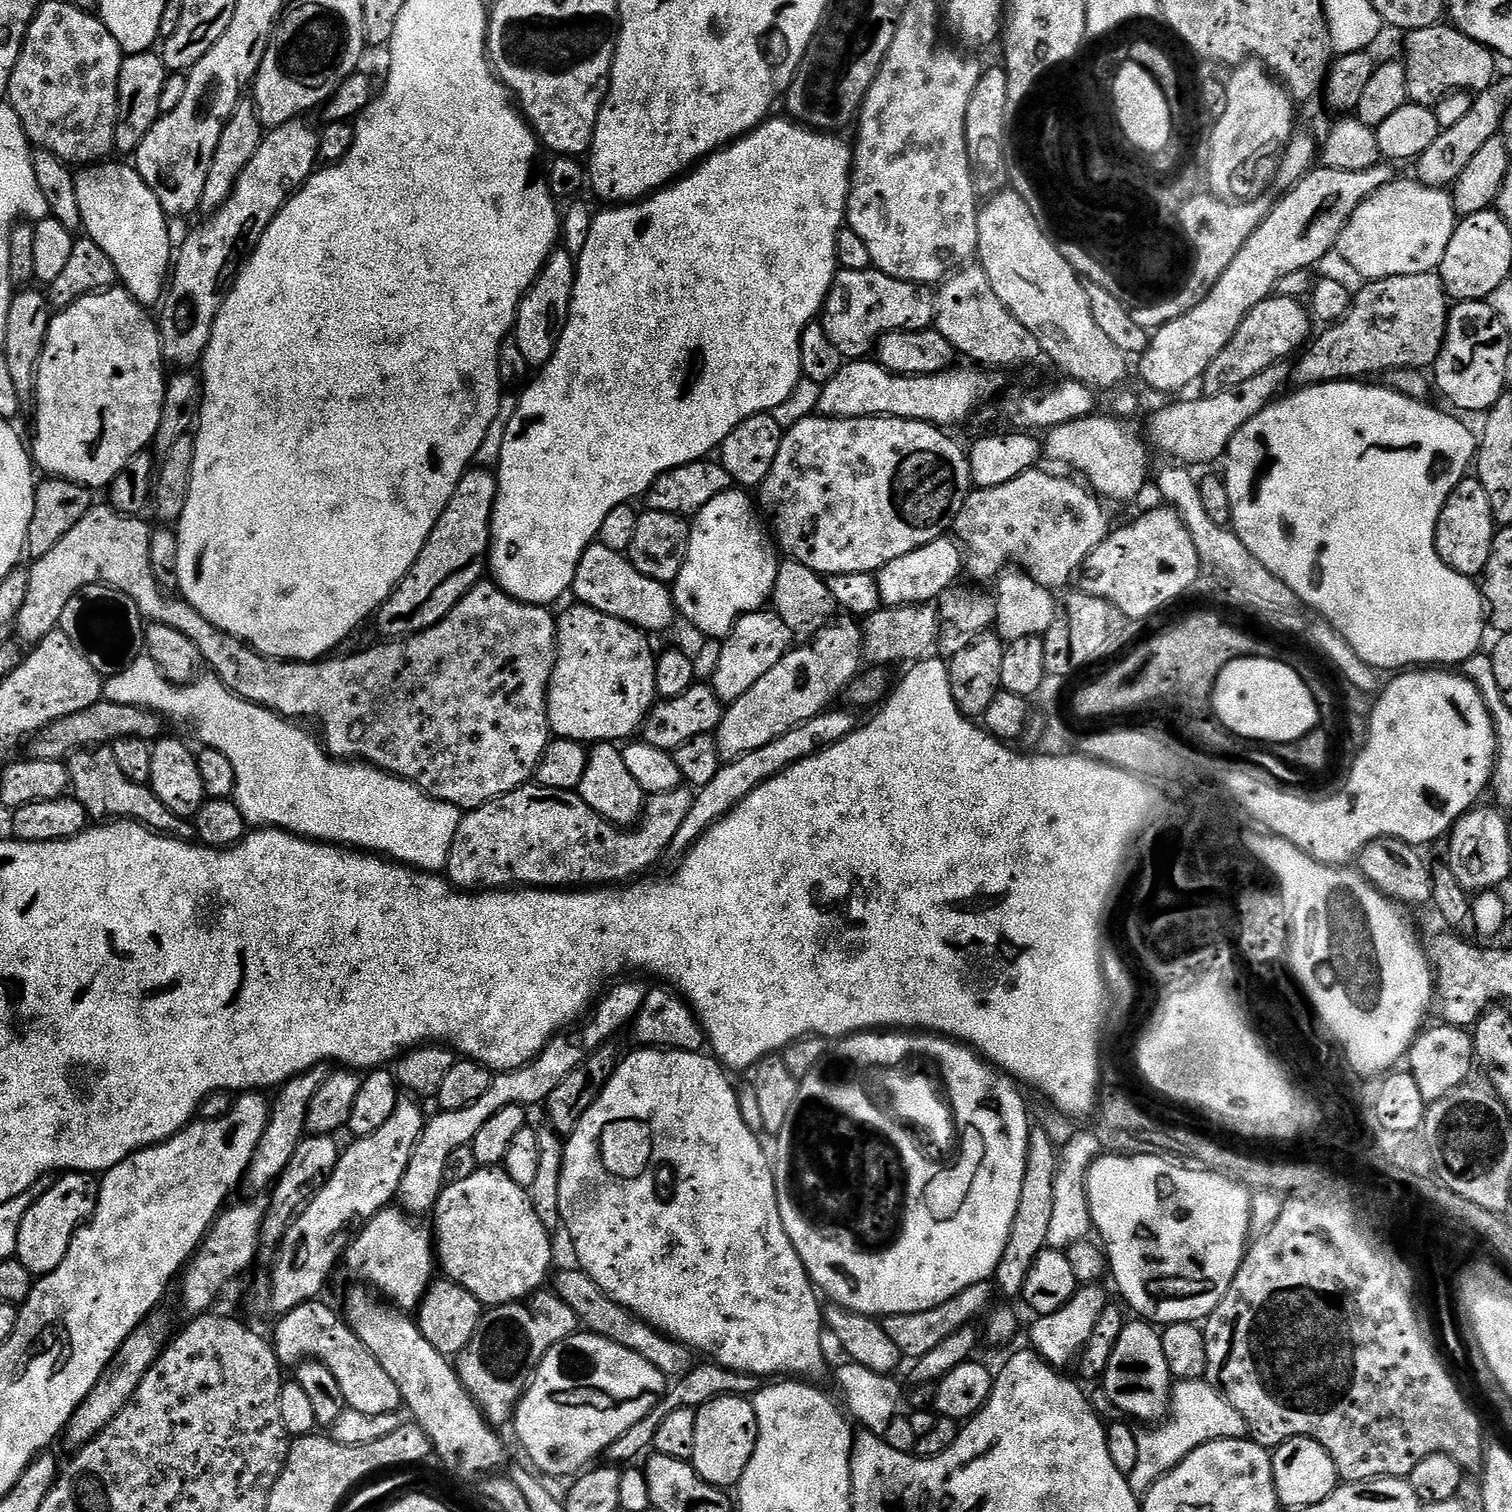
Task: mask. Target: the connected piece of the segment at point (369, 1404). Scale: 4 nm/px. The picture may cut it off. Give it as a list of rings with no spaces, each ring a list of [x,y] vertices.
[[[320,1298],[308,1300],[302,1306],[283,1313],[277,1319],[280,1321],[276,1324],[276,1333],[270,1336],[270,1343],[281,1365],[295,1366],[304,1363],[305,1360],[322,1362],[322,1366],[326,1366],[326,1370],[330,1370],[330,1374],[334,1374],[334,1379],[338,1381],[338,1387],[342,1389],[342,1398],[347,1407],[358,1410],[358,1414],[370,1414],[371,1416],[399,1413],[402,1401],[398,1386],[394,1386],[394,1378],[390,1378],[390,1374],[386,1374],[386,1370],[378,1366],[374,1354],[370,1354],[370,1350],[362,1346],[362,1342],[356,1336],[356,1331],[346,1323],[345,1317],[341,1313],[339,1316],[330,1305],[323,1304],[322,1301],[323,1299]]]

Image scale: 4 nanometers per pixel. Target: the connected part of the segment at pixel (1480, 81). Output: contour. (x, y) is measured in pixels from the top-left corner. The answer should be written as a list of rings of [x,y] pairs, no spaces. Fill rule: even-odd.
[[[1441,22],[1429,28],[1414,30],[1403,38],[1402,63],[1408,83],[1408,98],[1413,104],[1436,106],[1443,96],[1456,91],[1464,92],[1467,88],[1472,94],[1479,94],[1497,79],[1498,60],[1492,49],[1470,39],[1455,26]]]

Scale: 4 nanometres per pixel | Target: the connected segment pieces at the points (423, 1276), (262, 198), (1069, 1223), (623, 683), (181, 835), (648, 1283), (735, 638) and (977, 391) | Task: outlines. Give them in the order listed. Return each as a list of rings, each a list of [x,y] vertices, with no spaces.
[[[389,1206],[355,1233],[343,1253],[342,1264],[360,1279],[357,1281],[373,1289],[376,1287],[375,1291],[381,1297],[387,1298],[401,1312],[412,1314],[419,1309],[429,1284],[433,1283],[432,1271],[435,1273],[438,1268],[434,1255],[434,1236],[420,1222],[413,1222],[399,1207]]]
[[[297,118],[282,127],[269,131],[265,139],[260,141],[254,158],[242,170],[238,182],[234,186],[230,198],[217,212],[211,213],[208,220],[201,228],[196,228],[184,241],[179,242],[178,251],[174,256],[174,263],[170,269],[170,283],[166,288],[166,295],[162,300],[160,316],[158,315],[158,327],[160,330],[160,348],[164,352],[164,359],[169,365],[177,364],[180,370],[192,370],[203,361],[204,351],[208,349],[210,334],[214,322],[218,318],[218,310],[222,306],[225,296],[228,295],[232,281],[236,279],[237,272],[241,271],[246,257],[255,248],[256,243],[262,238],[262,234],[268,231],[270,222],[276,219],[281,206],[287,202],[293,192],[298,191],[313,172],[318,168],[318,142],[319,131],[308,124],[303,124],[303,119]]]
[[[1076,1132],[1065,1142],[1064,1150],[1062,1146],[1057,1173],[1054,1174],[1054,1211],[1050,1213],[1050,1231],[1046,1233],[1049,1248],[1066,1250],[1074,1246],[1074,1242],[1089,1239],[1094,1228],[1094,1208],[1090,1203],[1090,1173],[1101,1152],[1100,1140],[1092,1132]]]
[[[573,603],[573,608],[568,608],[564,613],[559,613],[556,622],[556,665],[552,667],[552,677],[548,683],[548,726],[553,737],[562,740],[578,740],[585,745],[591,746],[597,742],[624,742],[641,731],[644,719],[652,705],[656,703],[656,656],[648,645],[649,637],[632,624],[624,620],[614,618],[610,614],[602,614],[594,610],[588,604]]]
[[[111,747],[73,752],[66,761],[66,767],[74,799],[83,806],[93,821],[135,820],[136,823],[151,828],[153,832],[172,836],[175,840],[192,842],[197,839],[196,825],[191,819],[176,816],[166,810],[166,806],[162,806],[148,784],[139,784],[122,774]]]
[[[644,1046],[636,1051],[640,1052],[632,1052],[629,1056],[627,1053],[617,1063],[600,1097],[592,1103],[590,1110],[586,1110],[586,1114],[582,1114],[578,1130],[567,1137],[564,1146],[558,1206],[560,1223],[565,1229],[568,1227],[568,1236],[576,1247],[575,1263],[581,1272],[585,1272],[610,1299],[621,1304],[626,1311],[633,1312],[639,1320],[645,1320],[657,1332],[664,1333],[679,1344],[685,1344],[693,1353],[705,1352],[708,1355],[705,1357],[713,1364],[720,1364],[732,1372],[745,1372],[765,1378],[816,1378],[812,1376],[822,1375],[826,1325],[821,1297],[782,1226],[773,1161],[769,1153],[768,1156],[764,1153],[760,1145],[761,1137],[752,1133],[743,1121],[737,1089],[728,1081],[729,1073],[703,1051],[673,1052],[660,1046]]]
[[[761,610],[759,612],[747,612],[736,621],[732,635],[723,641],[724,649],[716,656],[717,666],[711,679],[710,687],[716,692],[716,697],[722,702],[731,702],[742,698],[766,670],[770,670],[789,651],[790,633],[786,622],[777,616],[775,611]]]
[[[875,359],[850,360],[841,363],[838,374],[834,374],[834,378],[830,378],[821,387],[818,412],[822,416],[835,416],[837,420],[859,416],[893,416],[903,420],[924,420],[937,426],[960,424],[987,396],[995,394],[996,384],[987,376],[987,371],[959,372],[958,369],[953,366],[946,372],[929,376],[898,376],[895,372],[888,372]]]

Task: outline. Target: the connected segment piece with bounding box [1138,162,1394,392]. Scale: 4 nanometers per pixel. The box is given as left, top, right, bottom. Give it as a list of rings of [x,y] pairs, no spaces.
[[[1381,162],[1370,166],[1370,170],[1330,170],[1323,166],[1313,167],[1311,172],[1306,173],[1295,186],[1287,189],[1284,196],[1279,201],[1273,203],[1272,209],[1266,214],[1262,226],[1246,238],[1246,246],[1234,254],[1234,262],[1222,270],[1222,278],[1214,282],[1210,294],[1198,302],[1198,306],[1190,310],[1185,316],[1174,318],[1173,321],[1166,322],[1165,325],[1153,331],[1148,341],[1148,349],[1143,356],[1139,357],[1140,376],[1144,379],[1144,384],[1148,388],[1153,388],[1156,392],[1180,392],[1183,388],[1188,388],[1192,383],[1199,381],[1204,375],[1206,366],[1218,358],[1226,342],[1234,338],[1234,330],[1242,326],[1242,318],[1258,306],[1258,302],[1267,300],[1273,295],[1281,278],[1286,278],[1286,274],[1294,274],[1294,270],[1312,270],[1315,264],[1323,258],[1329,251],[1335,249],[1338,238],[1350,222],[1354,210],[1366,198],[1370,198],[1382,186],[1386,186],[1394,179],[1392,172],[1393,165],[1388,162]]]

